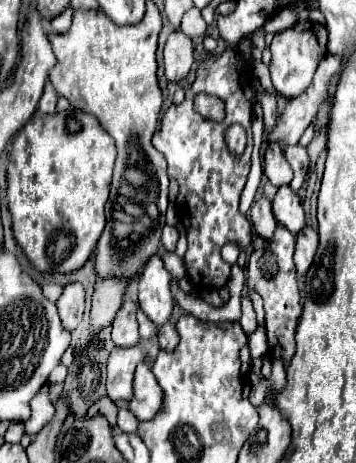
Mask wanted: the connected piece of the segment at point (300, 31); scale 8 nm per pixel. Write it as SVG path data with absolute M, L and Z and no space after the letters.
M306 20L306 22L296 22L292 28L280 32L274 36L270 44L272 60L270 60L270 76L276 92L284 98L296 98L300 96L312 82L314 70L318 68L318 62L326 56L326 30L322 24Z

